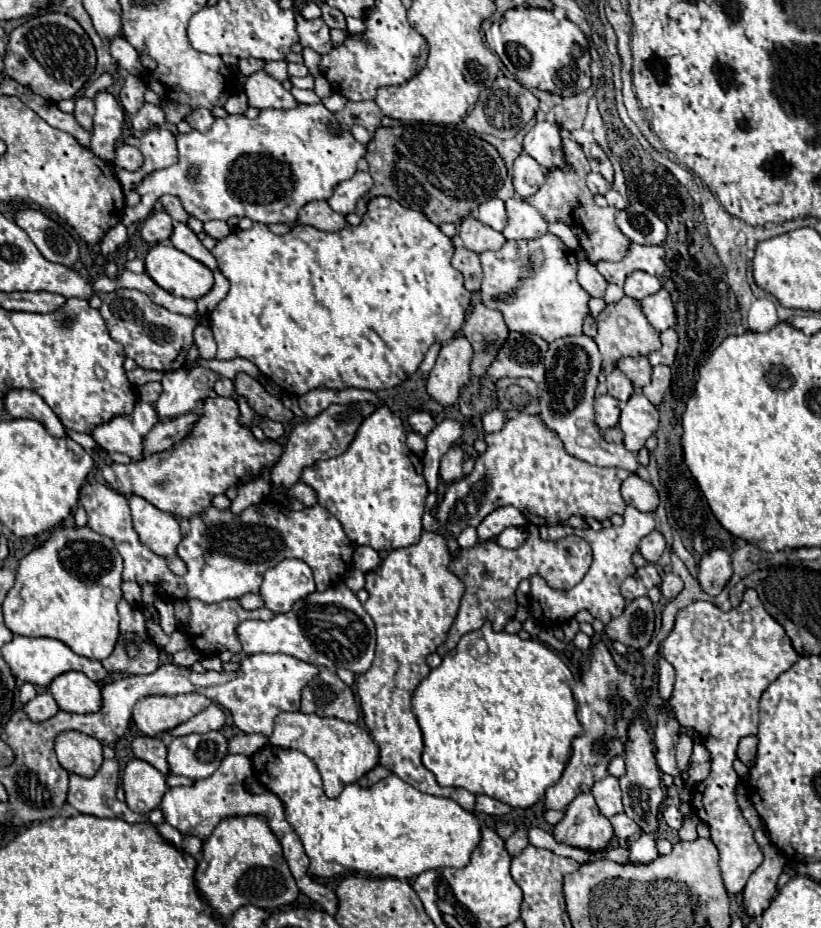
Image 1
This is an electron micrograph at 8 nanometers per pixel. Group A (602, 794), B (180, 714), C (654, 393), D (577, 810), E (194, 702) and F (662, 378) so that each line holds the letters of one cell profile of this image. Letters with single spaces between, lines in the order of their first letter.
A
B E
C F
D

